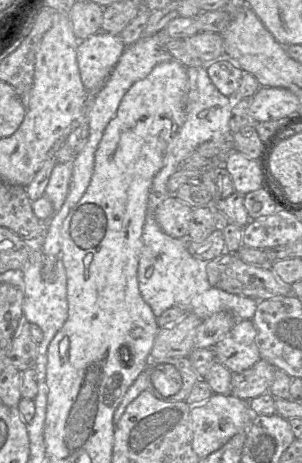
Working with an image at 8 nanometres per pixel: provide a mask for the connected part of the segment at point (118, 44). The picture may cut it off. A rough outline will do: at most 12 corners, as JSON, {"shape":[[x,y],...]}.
{"shape":[[99,31],[79,41],[88,92],[99,90],[126,46]]}

